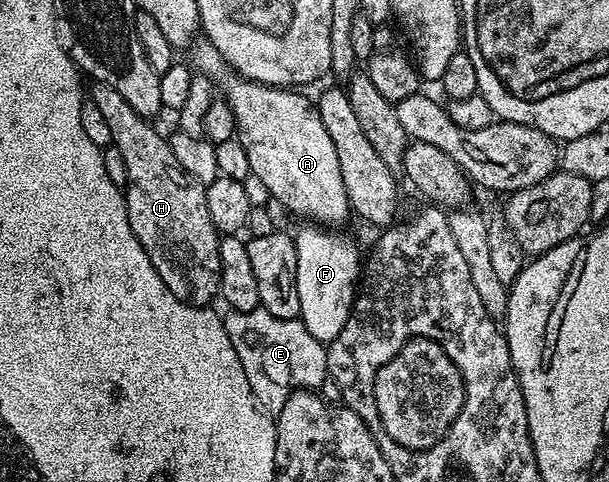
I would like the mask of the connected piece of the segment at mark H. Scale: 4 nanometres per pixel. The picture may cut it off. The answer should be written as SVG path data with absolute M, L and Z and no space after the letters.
M97 83L92 86L91 99L99 111L107 118L107 127L111 127L112 148L123 155L123 163L127 163L128 185L124 186L125 206L127 207L127 219L131 223L131 231L135 231L135 239L147 251L155 271L159 271L159 279L167 283L171 295L188 305L208 306L212 297L216 298L219 293L219 243L221 237L218 234L215 223L211 223L211 211L207 211L207 195L205 186L199 184L171 155L171 147L168 140L157 129L152 129L150 122L141 117L111 87Z

